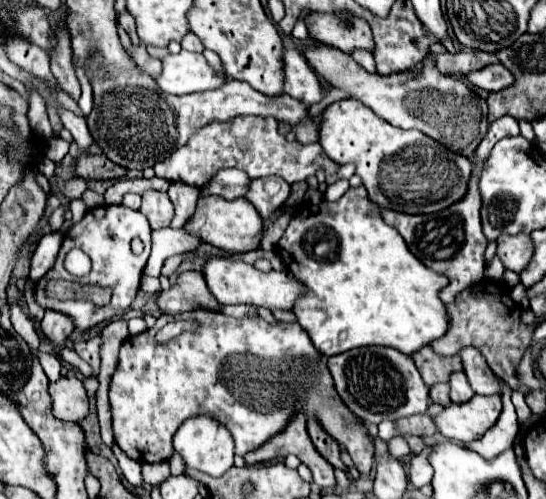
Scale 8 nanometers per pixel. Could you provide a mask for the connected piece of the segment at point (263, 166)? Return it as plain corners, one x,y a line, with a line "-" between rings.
237,116
231,122
213,122
205,124
191,136
191,140
175,150
167,160
157,162
155,174
167,180
183,180
187,184
193,184
201,188
217,170
221,168
239,168
249,174
249,178
259,176
281,176
285,182
295,184
305,180
307,176
313,176
319,166
325,170
327,184
333,184
337,180
335,170
337,164
327,158
323,148
315,144
301,144
301,142
289,142
277,132
277,120
263,118
263,116

